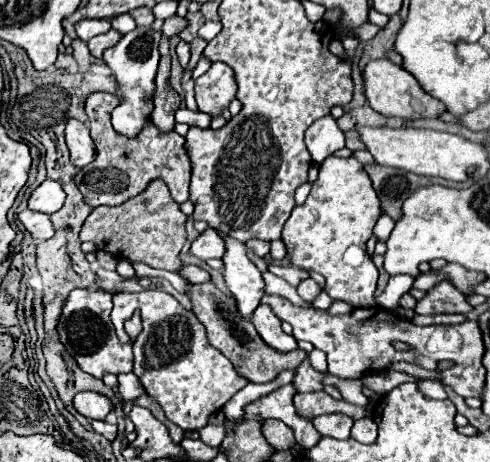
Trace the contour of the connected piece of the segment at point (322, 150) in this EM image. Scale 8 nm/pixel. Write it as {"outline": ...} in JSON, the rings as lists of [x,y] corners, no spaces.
{"outline":[[[328,114],[316,120],[306,130],[306,146],[312,154],[312,160],[316,164],[322,164],[324,158],[334,154],[335,151],[345,147],[345,136],[338,128],[336,120]]]}

